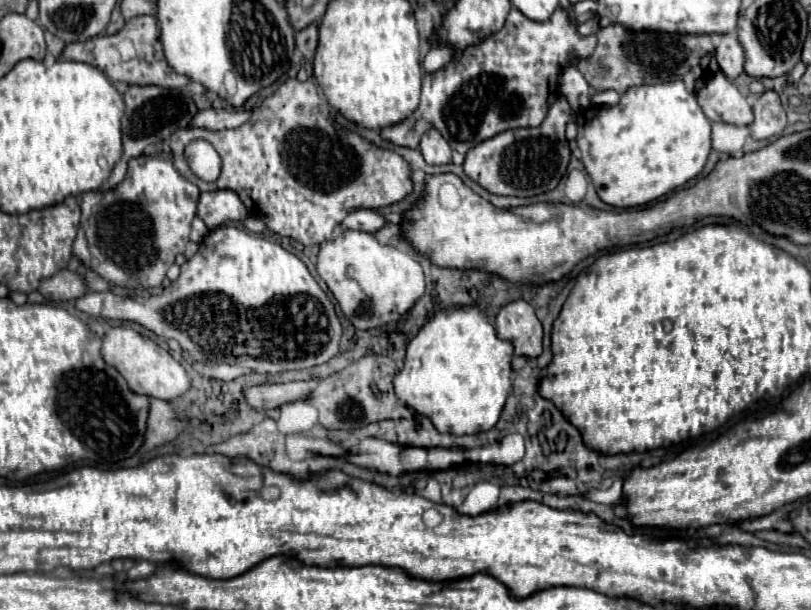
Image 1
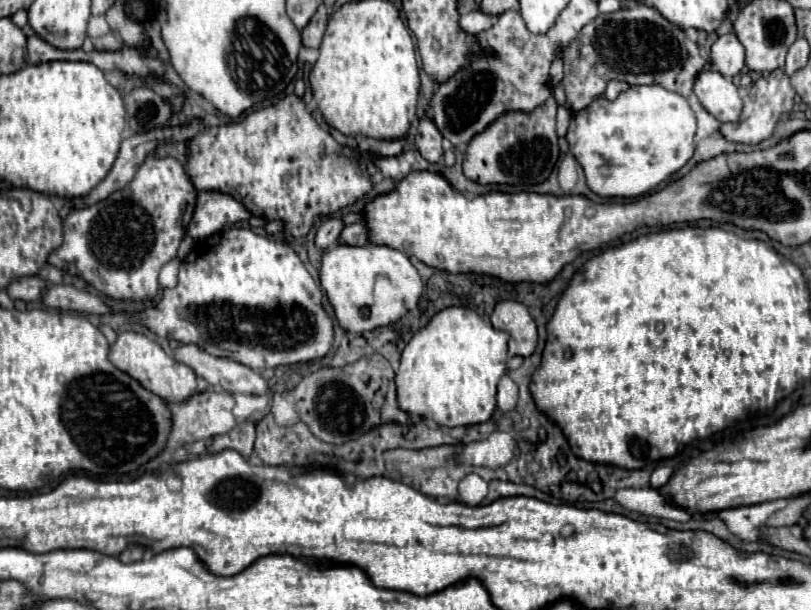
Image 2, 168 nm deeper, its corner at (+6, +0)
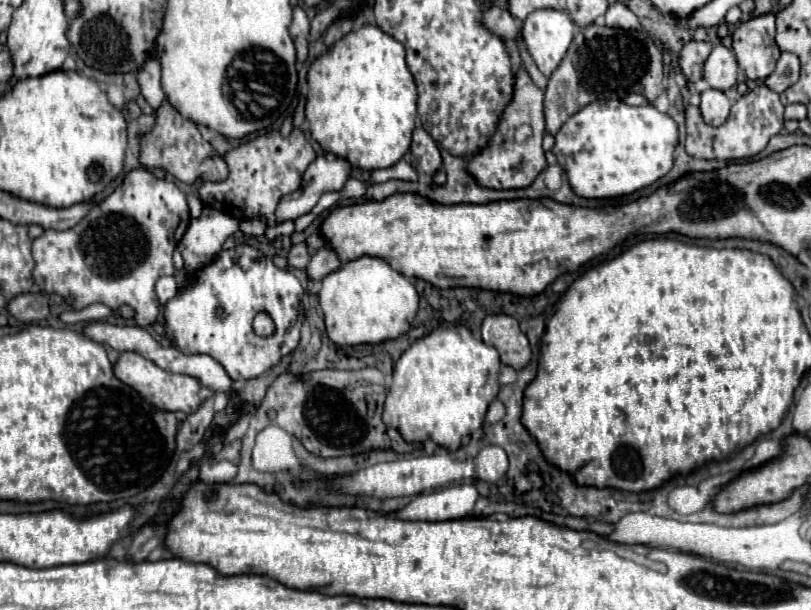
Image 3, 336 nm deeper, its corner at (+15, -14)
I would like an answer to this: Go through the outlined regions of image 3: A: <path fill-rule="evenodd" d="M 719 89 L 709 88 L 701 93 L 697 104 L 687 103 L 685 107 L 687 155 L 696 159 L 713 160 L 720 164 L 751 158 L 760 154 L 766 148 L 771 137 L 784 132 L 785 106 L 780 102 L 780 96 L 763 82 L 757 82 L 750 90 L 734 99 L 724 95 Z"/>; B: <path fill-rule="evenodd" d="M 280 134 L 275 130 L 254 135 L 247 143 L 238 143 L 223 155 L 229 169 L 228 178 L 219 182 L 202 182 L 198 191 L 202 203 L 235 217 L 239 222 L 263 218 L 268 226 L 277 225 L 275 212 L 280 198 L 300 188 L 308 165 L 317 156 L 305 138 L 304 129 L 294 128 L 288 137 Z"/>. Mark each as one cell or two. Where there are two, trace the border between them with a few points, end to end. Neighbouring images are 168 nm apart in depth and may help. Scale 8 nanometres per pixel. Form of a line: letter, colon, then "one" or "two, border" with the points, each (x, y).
A: two, border (697, 103), (701, 117), (708, 125), (718, 126), (722, 124), (731, 110)
B: one

